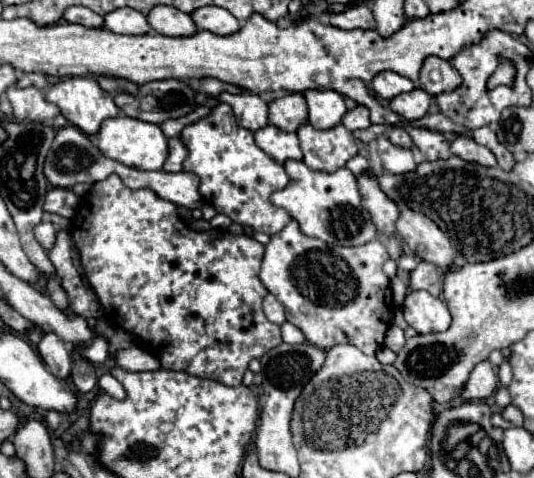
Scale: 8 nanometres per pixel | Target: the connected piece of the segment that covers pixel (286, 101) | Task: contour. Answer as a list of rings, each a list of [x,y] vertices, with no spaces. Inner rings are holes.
[[[285,94],[269,104],[269,122],[283,132],[297,132],[309,118],[307,102],[301,94]]]

